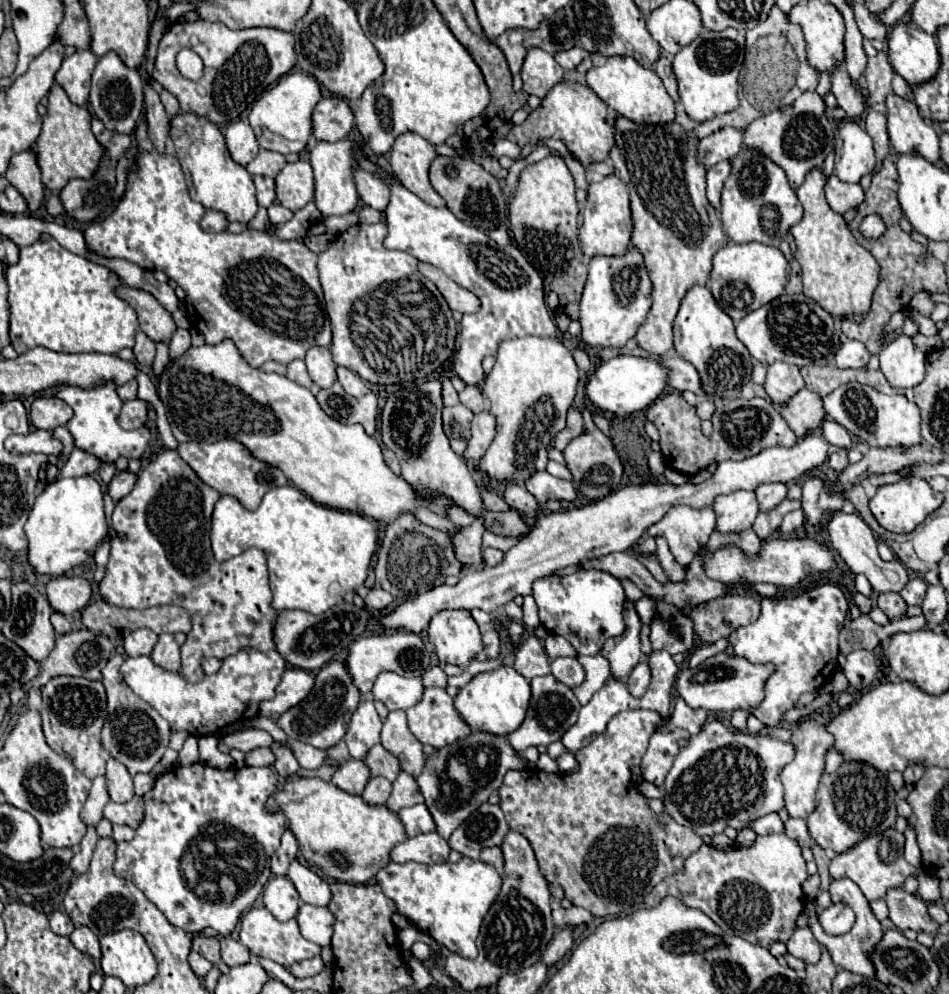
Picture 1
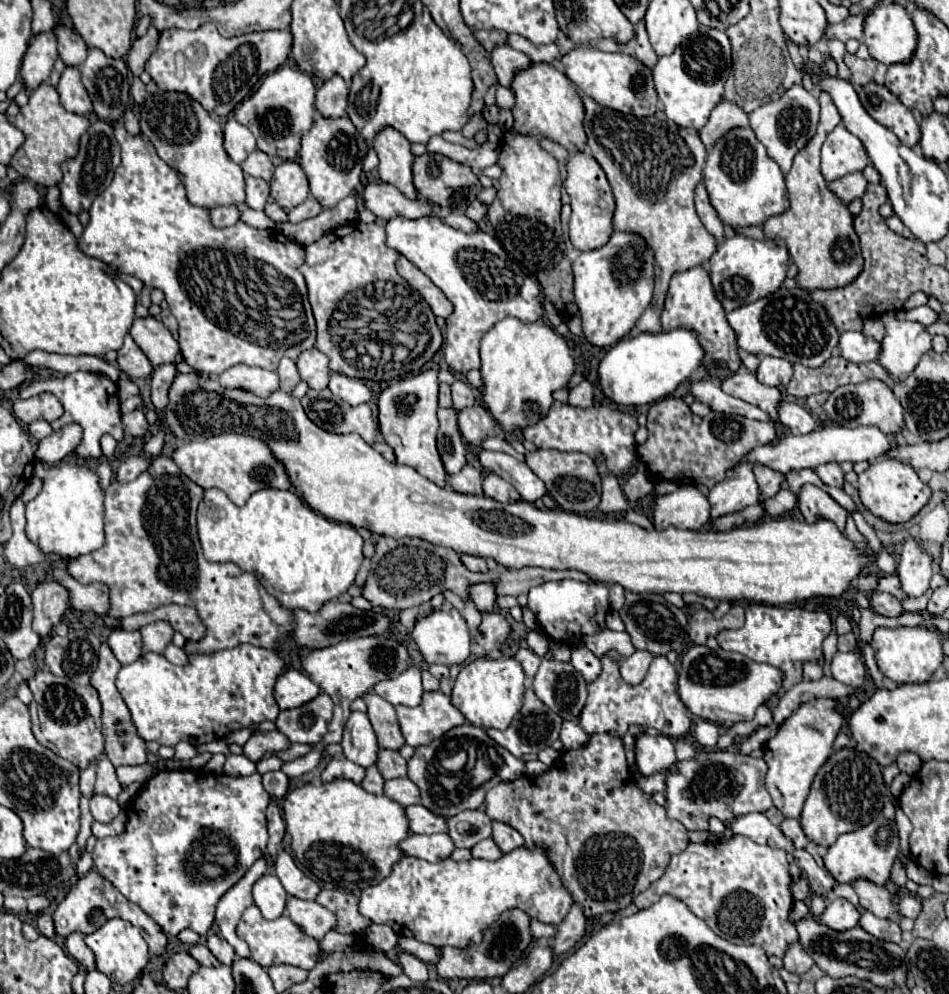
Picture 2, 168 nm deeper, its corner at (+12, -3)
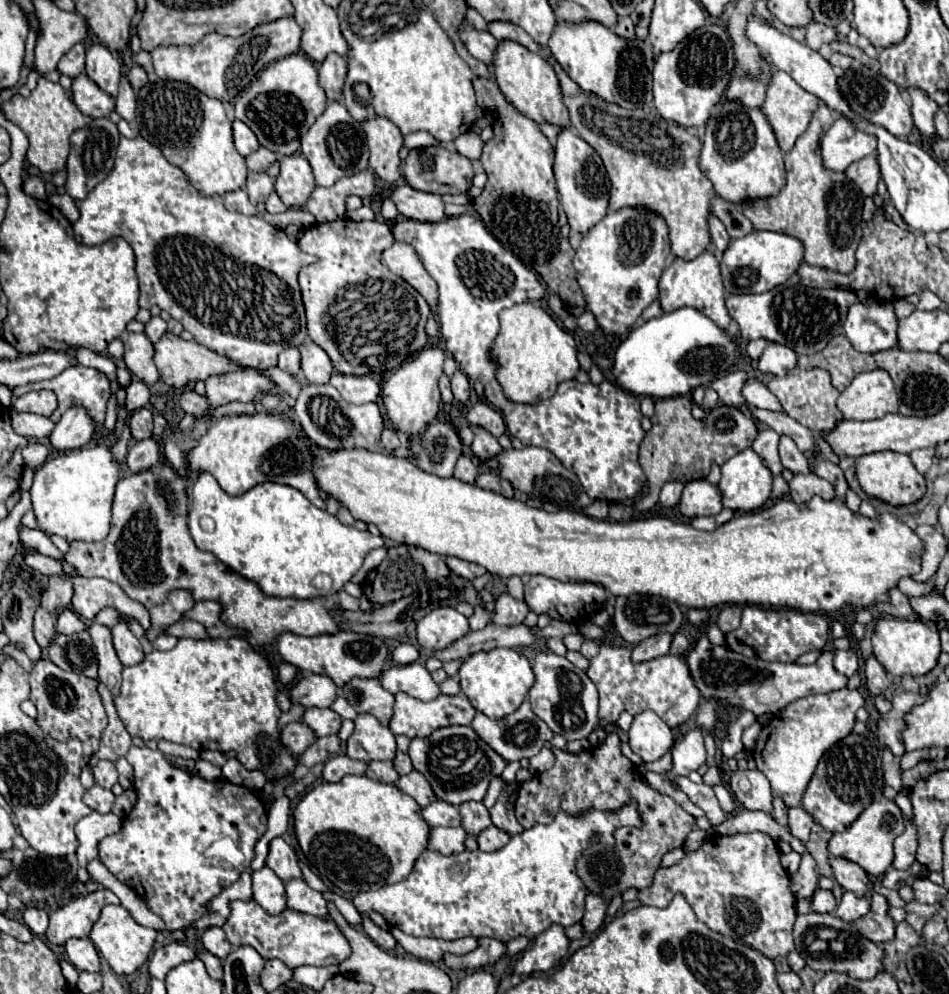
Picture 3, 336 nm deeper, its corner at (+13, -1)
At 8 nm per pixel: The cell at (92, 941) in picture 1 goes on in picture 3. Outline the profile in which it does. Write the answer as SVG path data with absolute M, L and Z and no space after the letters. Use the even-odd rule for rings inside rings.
M68 939L66 941L66 955L68 961L78 969L78 971L90 971L90 973L100 973L100 957L96 949L92 947L90 939Z

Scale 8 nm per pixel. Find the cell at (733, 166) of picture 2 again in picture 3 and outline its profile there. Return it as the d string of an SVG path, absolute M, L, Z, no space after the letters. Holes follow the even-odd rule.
M722 99L712 109L706 123L700 169L706 171L706 177L712 181L716 195L732 203L740 203L742 199L772 197L786 185L784 151L778 147L768 119L760 107L752 109L740 101Z

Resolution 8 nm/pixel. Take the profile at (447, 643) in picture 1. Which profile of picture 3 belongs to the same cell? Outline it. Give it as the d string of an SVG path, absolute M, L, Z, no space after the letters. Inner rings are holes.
M454 607L434 609L432 613L424 615L416 627L420 647L428 651L446 649L456 639L464 637L468 631L470 631L468 619Z

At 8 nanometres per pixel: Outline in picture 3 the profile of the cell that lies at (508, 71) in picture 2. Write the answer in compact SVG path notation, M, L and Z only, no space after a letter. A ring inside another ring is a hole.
M462 21L460 23L460 33L458 33L460 41L464 43L466 51L476 57L478 61L490 65L492 63L492 57L496 53L496 47L498 47L498 41L488 33L488 31L478 31L474 29L468 21Z

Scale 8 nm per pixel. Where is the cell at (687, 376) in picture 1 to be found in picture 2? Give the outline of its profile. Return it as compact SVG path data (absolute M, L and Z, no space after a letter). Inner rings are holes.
M695 379L695 381L689 383L689 391L699 403L705 403L711 411L737 413L737 415L751 417L751 419L769 421L767 413L763 413L759 407L749 405L749 403L745 403L741 399L733 399L733 395L725 395L725 391L721 391L721 387L711 383L711 381L697 381Z

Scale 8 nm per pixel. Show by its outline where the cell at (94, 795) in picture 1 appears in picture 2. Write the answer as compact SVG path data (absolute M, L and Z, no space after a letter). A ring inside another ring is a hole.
M89 765L83 773L81 773L81 793L83 797L91 799L93 797L93 787L95 787L95 765Z

